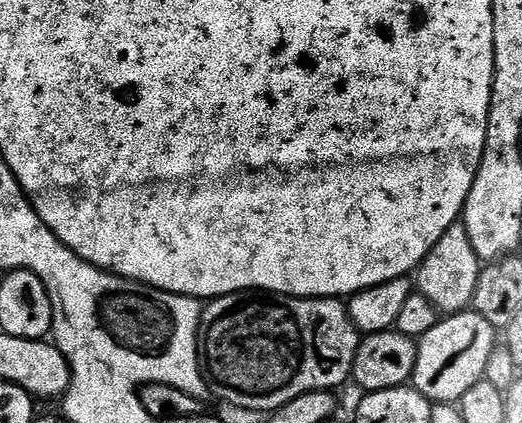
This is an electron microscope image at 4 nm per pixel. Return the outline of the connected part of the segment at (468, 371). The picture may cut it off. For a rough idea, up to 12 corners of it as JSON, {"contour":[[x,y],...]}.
{"contour":[[444,316],[418,338],[413,388],[458,403],[484,380],[497,331]]}

